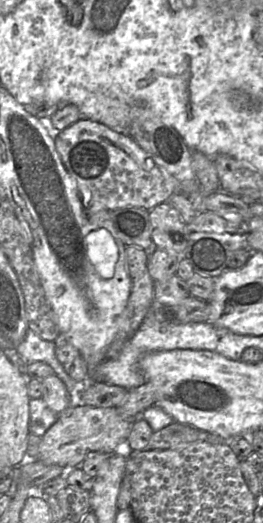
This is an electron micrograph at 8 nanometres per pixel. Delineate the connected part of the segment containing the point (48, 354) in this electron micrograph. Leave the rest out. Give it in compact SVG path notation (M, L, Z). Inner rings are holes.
M28 329L24 339L16 346L18 354L27 362L43 361L49 364L55 374L64 382L70 392L77 381L74 381L64 370L55 355L54 341L47 341Z

